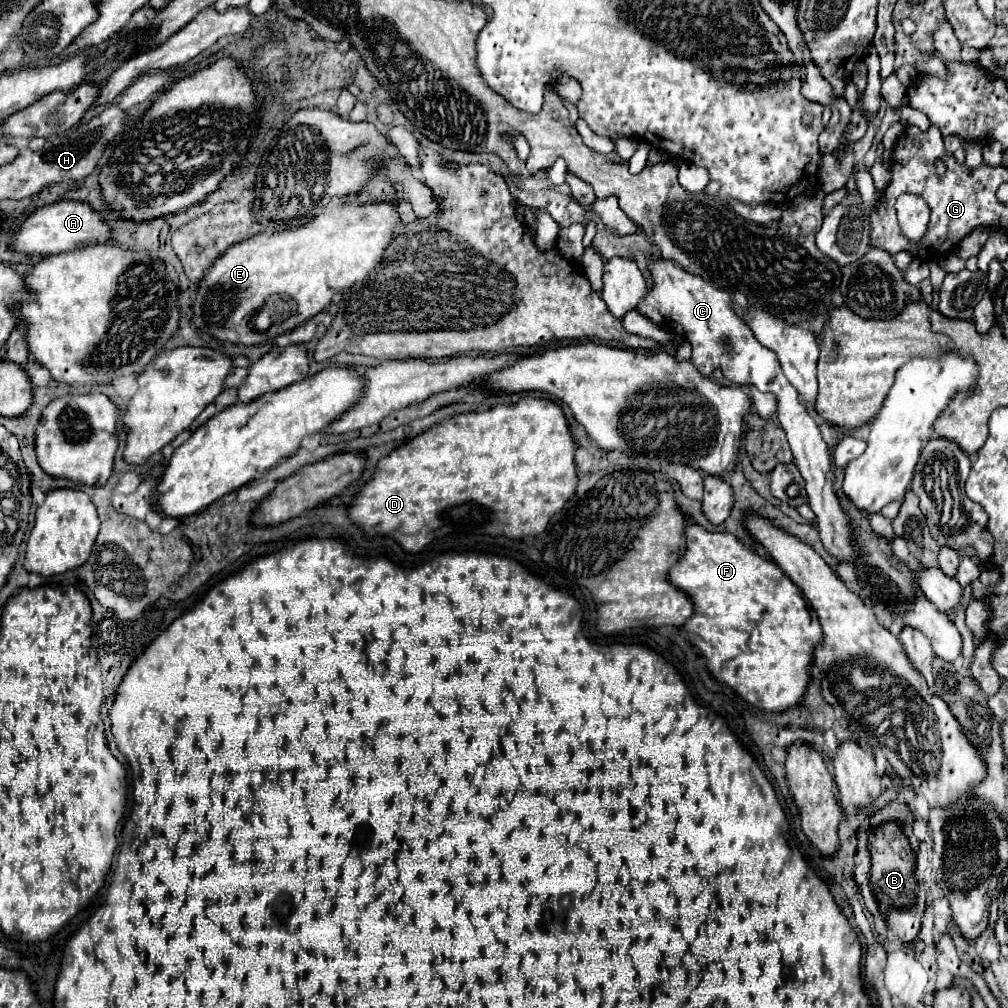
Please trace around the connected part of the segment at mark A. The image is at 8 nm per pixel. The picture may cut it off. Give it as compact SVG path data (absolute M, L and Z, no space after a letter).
M58 201L52 205L46 205L42 209L36 209L20 227L18 235L10 241L10 245L16 251L30 253L30 255L54 255L54 253L66 253L74 249L82 249L88 245L98 243L110 243L112 241L112 229L110 225L98 215L98 211L86 203L86 201Z

